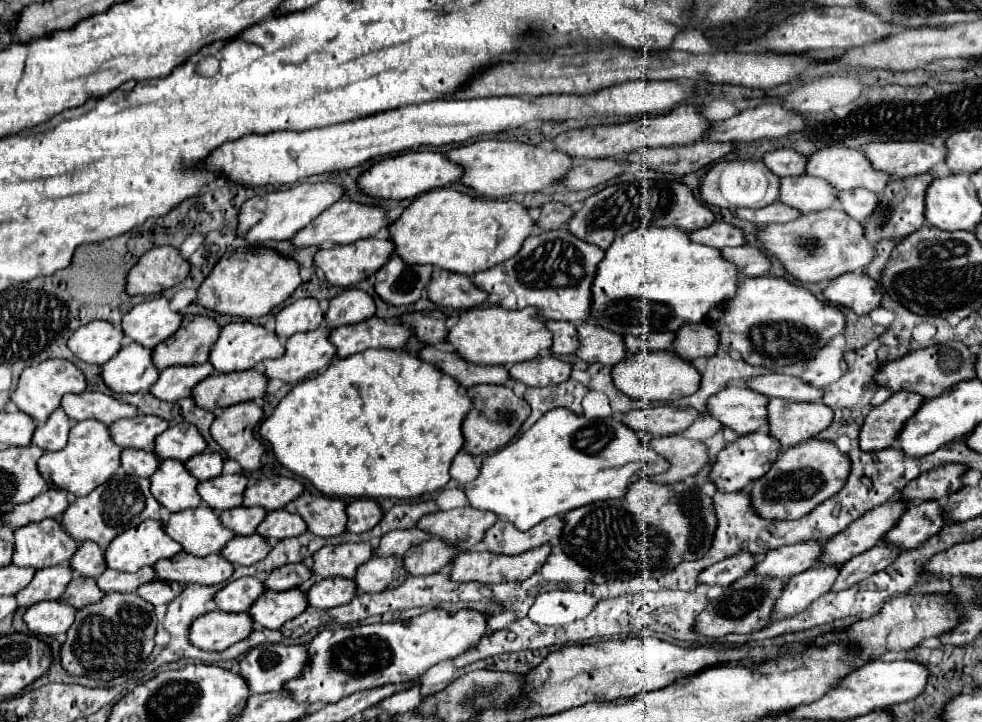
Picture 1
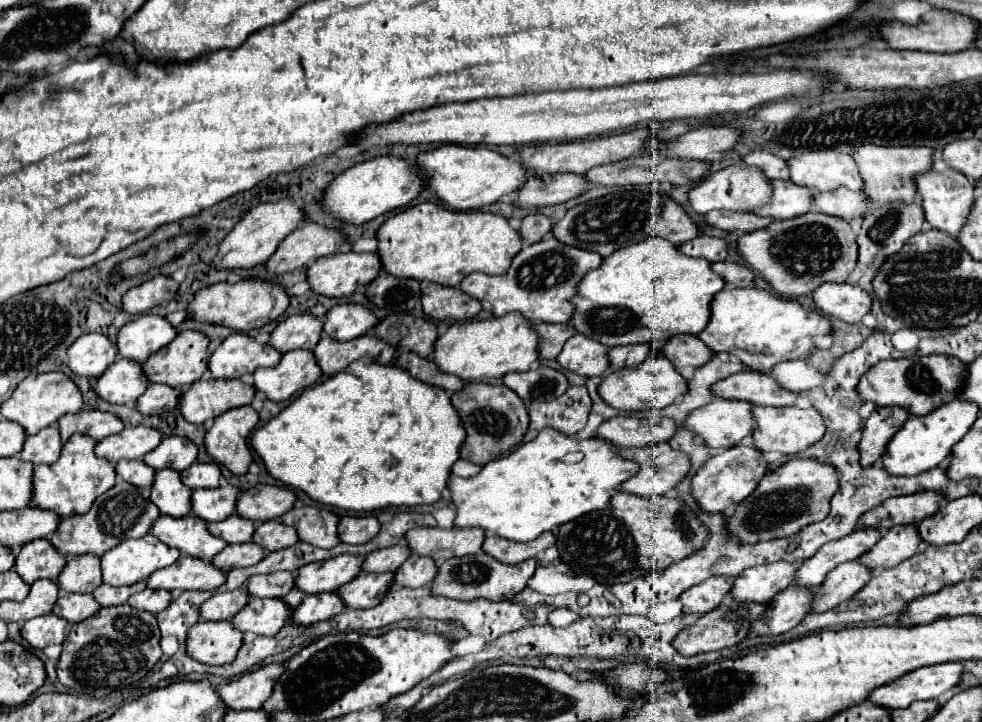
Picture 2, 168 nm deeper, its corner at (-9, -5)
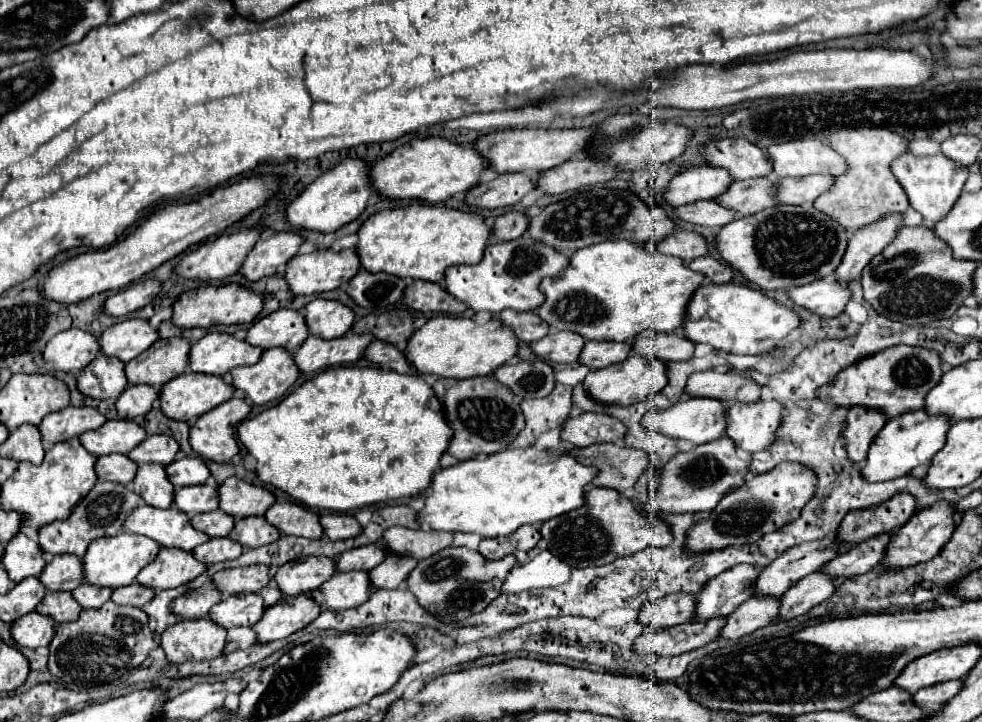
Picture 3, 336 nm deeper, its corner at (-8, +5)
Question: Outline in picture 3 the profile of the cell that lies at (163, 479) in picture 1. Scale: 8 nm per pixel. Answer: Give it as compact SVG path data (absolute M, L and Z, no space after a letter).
M139 465L133 491L151 507L167 509L173 505L173 485L167 481L165 467L161 465Z

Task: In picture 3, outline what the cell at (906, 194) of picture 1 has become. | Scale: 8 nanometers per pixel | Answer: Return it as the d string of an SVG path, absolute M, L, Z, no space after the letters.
M883 217L883 221L877 221L875 225L867 225L867 229L859 229L855 237L851 237L847 251L835 269L835 279L841 283L851 283L861 277L863 267L881 253L893 239L899 229L899 217Z

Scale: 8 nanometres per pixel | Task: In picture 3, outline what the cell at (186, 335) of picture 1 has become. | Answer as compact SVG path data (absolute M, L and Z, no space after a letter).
M161 339L147 353L141 353L125 365L125 377L129 385L161 387L163 383L183 375L187 369L189 341L185 339Z

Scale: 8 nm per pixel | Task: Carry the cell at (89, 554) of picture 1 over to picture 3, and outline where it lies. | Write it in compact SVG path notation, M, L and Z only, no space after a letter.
M55 555L45 565L39 581L49 591L71 591L79 583L83 583L83 563L79 557L71 555Z

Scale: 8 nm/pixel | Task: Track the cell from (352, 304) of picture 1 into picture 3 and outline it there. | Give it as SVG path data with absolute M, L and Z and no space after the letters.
M313 299L303 311L307 329L321 339L335 339L345 335L353 325L353 311L339 301Z

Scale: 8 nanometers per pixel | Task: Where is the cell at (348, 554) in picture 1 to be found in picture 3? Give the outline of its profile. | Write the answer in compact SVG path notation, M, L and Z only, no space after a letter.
M297 557L273 571L273 581L283 595L297 597L323 585L335 571L335 561L329 557Z

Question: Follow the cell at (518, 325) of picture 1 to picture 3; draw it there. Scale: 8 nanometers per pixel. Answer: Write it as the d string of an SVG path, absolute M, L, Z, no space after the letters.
M437 315L407 339L403 353L419 375L469 379L491 375L499 365L513 359L517 355L517 341L511 337L511 329L503 329L495 319L489 319L485 325L475 325L473 319Z

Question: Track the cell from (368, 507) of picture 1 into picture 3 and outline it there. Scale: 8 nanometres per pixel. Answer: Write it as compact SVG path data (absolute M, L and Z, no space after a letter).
M329 513L319 519L323 527L323 535L329 537L331 541L343 541L359 535L363 527L357 523L353 515L343 515L343 513Z

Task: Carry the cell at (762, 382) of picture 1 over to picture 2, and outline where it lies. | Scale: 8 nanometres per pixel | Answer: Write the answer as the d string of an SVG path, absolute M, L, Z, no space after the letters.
M756 371L736 373L716 383L712 391L726 399L750 401L752 405L762 405L762 407L788 407L796 405L798 399L798 393L780 387L778 381L774 381L770 375Z

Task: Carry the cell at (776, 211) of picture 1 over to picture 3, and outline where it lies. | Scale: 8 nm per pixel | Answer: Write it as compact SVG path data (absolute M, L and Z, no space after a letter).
M693 201L675 209L681 221L701 225L701 227L723 227L733 221L735 213L719 207L715 201Z

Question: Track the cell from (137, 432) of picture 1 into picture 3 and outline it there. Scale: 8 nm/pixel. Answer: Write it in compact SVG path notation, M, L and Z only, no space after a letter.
M117 419L117 421L105 421L99 429L87 431L79 435L79 443L93 455L111 455L121 453L127 455L133 447L137 447L147 433L143 427L139 427L135 421L129 419Z

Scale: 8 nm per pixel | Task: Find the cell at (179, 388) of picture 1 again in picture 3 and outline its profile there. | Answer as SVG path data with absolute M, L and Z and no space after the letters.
M129 385L123 389L119 399L115 401L115 409L119 419L135 419L145 415L153 401L157 399L159 391L149 385Z

